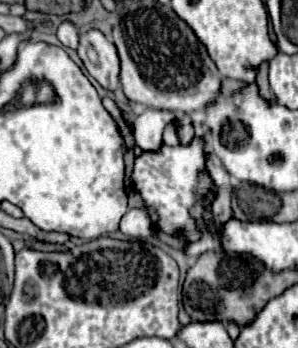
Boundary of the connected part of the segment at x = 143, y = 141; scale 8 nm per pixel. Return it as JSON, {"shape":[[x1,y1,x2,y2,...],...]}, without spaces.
{"shape":[[103,96,103,106,107,108,109,114,113,114,113,118,117,120,119,128,121,128,121,134,125,138,125,144,127,148,133,148,133,144,137,144,141,150,157,150,163,142,161,142,161,134,163,134,163,128,171,122,171,120,177,120,173,112,169,110,153,110,153,108,147,108,145,112,141,112,137,118,135,118,135,130,131,132,127,128,127,124,123,122,121,114,119,114,119,108,117,104]]}

